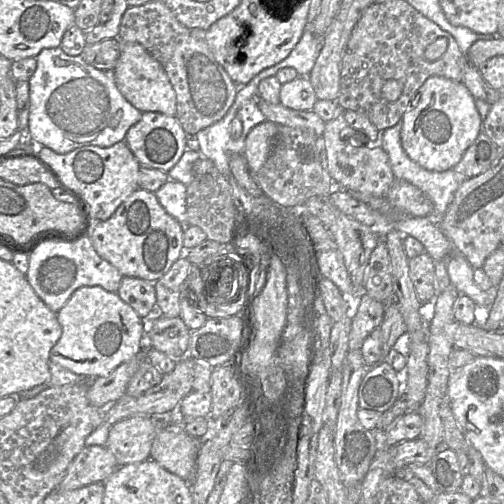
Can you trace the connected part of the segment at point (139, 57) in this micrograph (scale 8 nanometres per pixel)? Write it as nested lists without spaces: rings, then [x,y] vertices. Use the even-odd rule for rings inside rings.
[[[120,40],[120,56],[113,71],[118,90],[139,111],[176,115],[176,93],[169,78],[162,65],[142,45]]]

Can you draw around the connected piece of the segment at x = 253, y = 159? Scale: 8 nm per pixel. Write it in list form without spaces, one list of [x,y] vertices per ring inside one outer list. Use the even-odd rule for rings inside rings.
[[[266,120],[249,132],[244,146],[244,155],[252,171],[258,172],[266,162],[278,129],[278,124]]]

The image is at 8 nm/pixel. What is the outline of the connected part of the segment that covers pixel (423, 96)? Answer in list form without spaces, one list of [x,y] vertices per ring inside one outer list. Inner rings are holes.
[[[441,76],[428,78],[419,90],[419,98],[418,104],[403,115],[402,146],[413,161],[427,170],[451,170],[482,132],[483,120],[475,98],[462,82]]]

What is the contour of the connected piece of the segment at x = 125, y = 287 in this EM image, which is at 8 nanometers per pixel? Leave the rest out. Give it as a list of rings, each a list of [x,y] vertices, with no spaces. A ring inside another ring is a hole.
[[[124,276],[116,293],[142,319],[148,319],[156,312],[156,293],[152,282]]]

